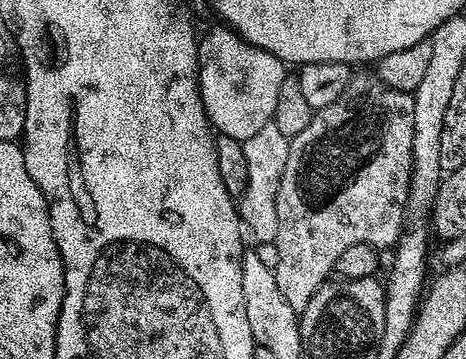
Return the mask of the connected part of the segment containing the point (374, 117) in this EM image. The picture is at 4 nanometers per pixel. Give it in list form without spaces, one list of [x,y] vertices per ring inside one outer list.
[[[371,71],[368,72],[362,73],[361,76],[360,73],[353,75],[348,89],[340,95],[338,100],[330,102],[330,106],[315,109],[310,118],[310,126],[306,126],[306,130],[302,130],[302,134],[291,137],[288,145],[286,170],[282,170],[282,182],[278,186],[278,198],[276,199],[278,202],[278,234],[274,247],[278,252],[278,260],[274,271],[282,296],[298,314],[304,311],[310,298],[314,298],[314,294],[329,279],[328,275],[330,277],[333,275],[338,262],[338,254],[344,253],[349,246],[359,244],[369,244],[370,247],[377,250],[391,249],[399,242],[406,227],[404,211],[409,211],[410,208],[408,191],[412,181],[412,151],[414,150],[414,98],[410,92],[387,88],[379,76]]]

